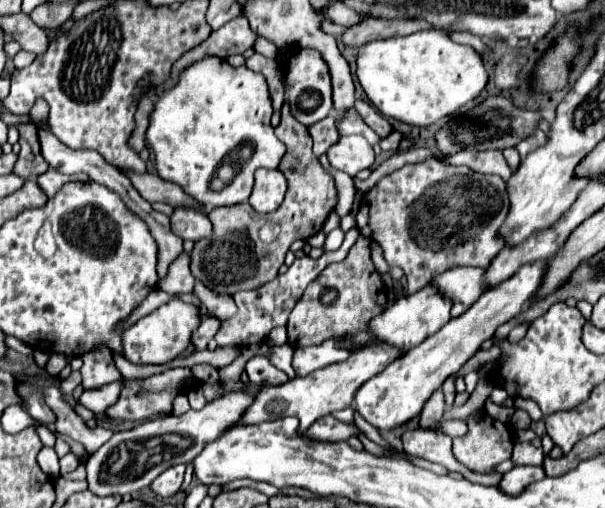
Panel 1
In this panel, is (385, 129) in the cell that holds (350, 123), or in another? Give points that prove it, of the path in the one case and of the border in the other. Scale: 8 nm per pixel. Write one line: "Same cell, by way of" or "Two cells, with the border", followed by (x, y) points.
Two cells, with the border (354, 107), (357, 110), (357, 115), (360, 115), (361, 119), (374, 130), (379, 139)

